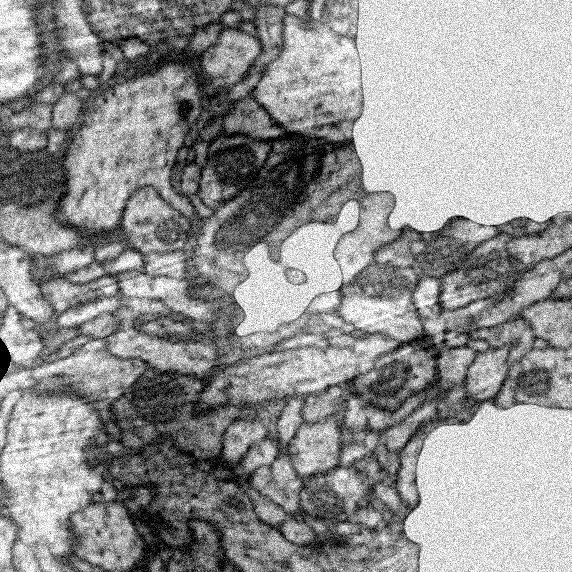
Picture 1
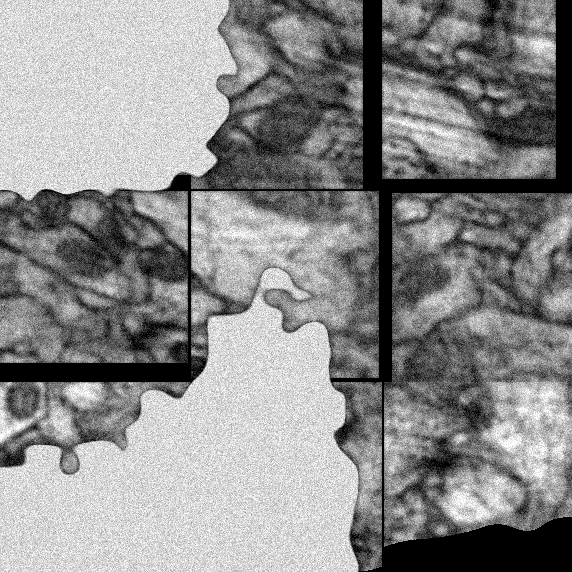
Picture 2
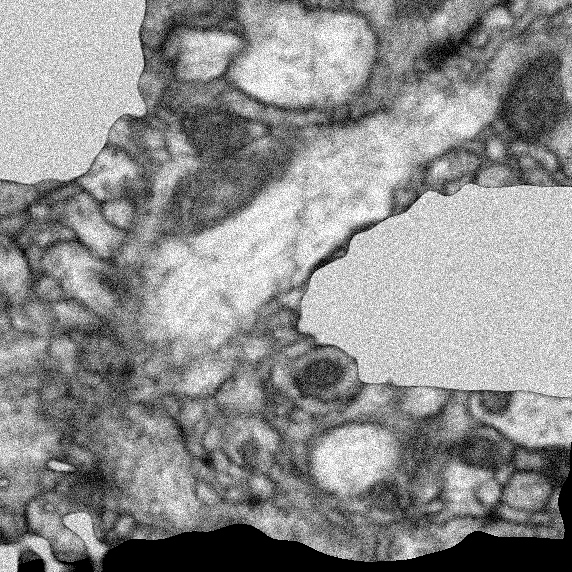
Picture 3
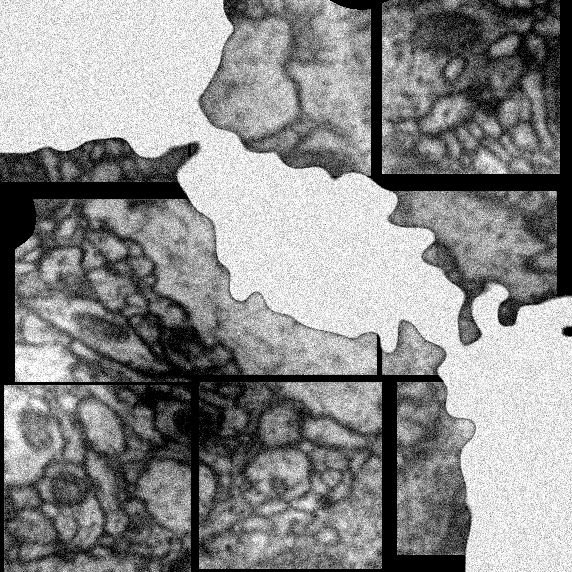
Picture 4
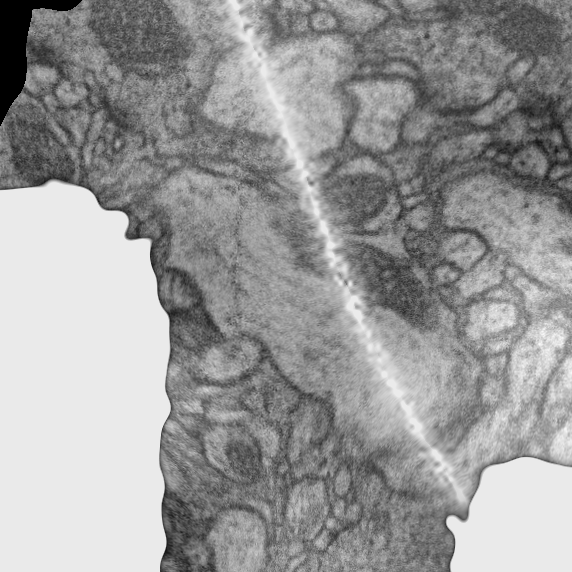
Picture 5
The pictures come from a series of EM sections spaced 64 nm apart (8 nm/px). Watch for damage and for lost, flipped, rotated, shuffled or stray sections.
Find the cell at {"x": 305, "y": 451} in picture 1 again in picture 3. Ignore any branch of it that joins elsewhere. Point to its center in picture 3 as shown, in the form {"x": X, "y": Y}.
{"x": 247, "y": 394}

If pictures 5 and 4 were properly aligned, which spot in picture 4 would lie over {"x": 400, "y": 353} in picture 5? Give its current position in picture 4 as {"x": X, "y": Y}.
{"x": 356, "y": 349}

